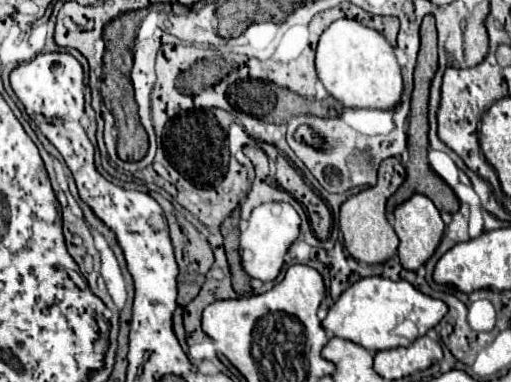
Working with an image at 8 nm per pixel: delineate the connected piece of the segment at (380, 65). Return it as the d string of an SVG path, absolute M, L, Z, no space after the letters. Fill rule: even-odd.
M357 20L333 22L317 46L317 74L327 92L345 108L393 108L401 100L403 78L393 46L373 28Z

